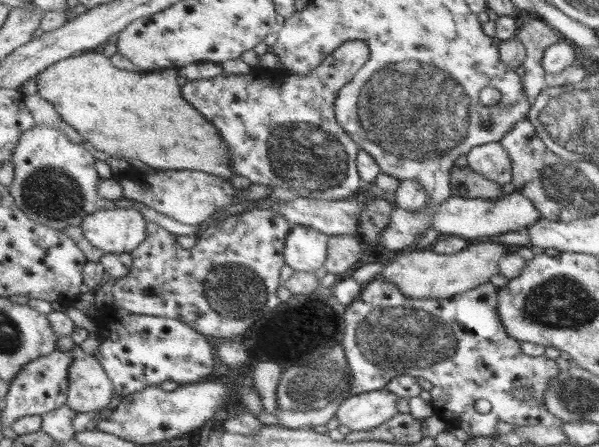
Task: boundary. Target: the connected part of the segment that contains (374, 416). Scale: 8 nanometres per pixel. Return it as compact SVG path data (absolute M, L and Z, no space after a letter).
M388 388L354 394L341 404L338 418L353 431L371 430L395 418L399 402L401 397Z

